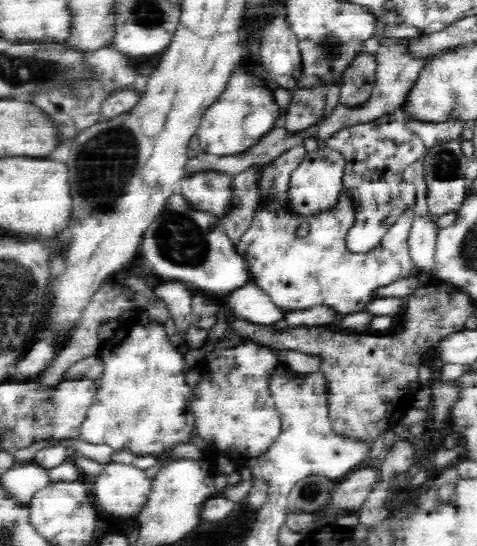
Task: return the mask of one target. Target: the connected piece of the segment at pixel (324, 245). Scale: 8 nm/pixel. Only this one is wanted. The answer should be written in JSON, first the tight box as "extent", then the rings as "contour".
{"extent":[235,164,416,329],"contour":[[[272,164],[260,166],[258,168],[254,168],[255,170],[255,185],[257,186],[257,196],[256,196],[256,206],[255,212],[253,213],[253,220],[248,230],[240,236],[240,240],[235,242],[236,250],[247,260],[248,268],[250,268],[250,276],[252,279],[252,283],[255,286],[258,286],[268,297],[272,299],[272,302],[280,309],[280,311],[284,312],[284,314],[288,312],[294,312],[294,310],[310,310],[310,308],[314,308],[314,306],[324,306],[324,308],[328,308],[328,310],[332,310],[334,312],[334,321],[330,326],[325,327],[333,327],[334,329],[341,329],[340,322],[346,318],[346,316],[350,316],[350,314],[356,314],[356,312],[364,312],[367,310],[367,306],[376,298],[376,290],[378,288],[383,288],[384,286],[388,286],[399,280],[400,277],[408,276],[408,274],[413,274],[416,269],[415,264],[413,263],[411,254],[409,253],[409,230],[411,229],[411,225],[413,219],[415,218],[415,213],[410,208],[406,208],[396,220],[395,224],[392,224],[390,228],[386,231],[386,234],[382,236],[382,240],[374,246],[374,248],[370,248],[368,252],[352,252],[347,247],[346,237],[348,231],[352,226],[354,226],[354,222],[356,222],[356,207],[355,200],[351,195],[348,189],[344,188],[343,192],[340,193],[340,198],[337,200],[337,204],[333,205],[332,209],[329,209],[327,212],[313,213],[312,215],[302,215],[300,213],[292,212],[287,208],[287,203],[282,198],[279,198],[277,193],[264,193],[264,189],[262,189],[262,178],[264,178],[264,174],[266,174],[266,169],[270,168]]]}

